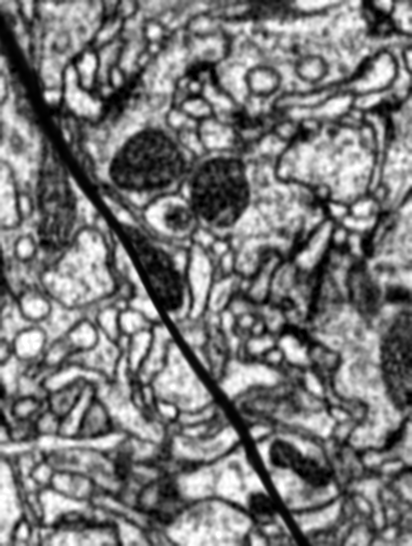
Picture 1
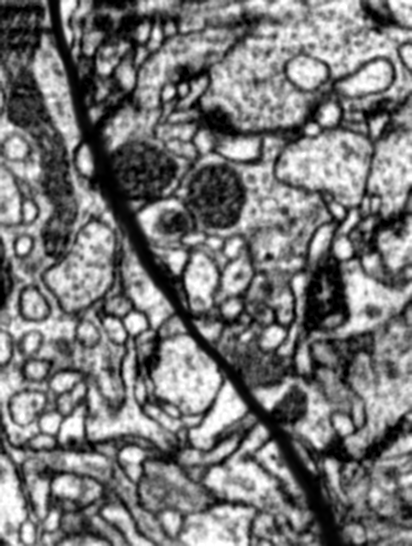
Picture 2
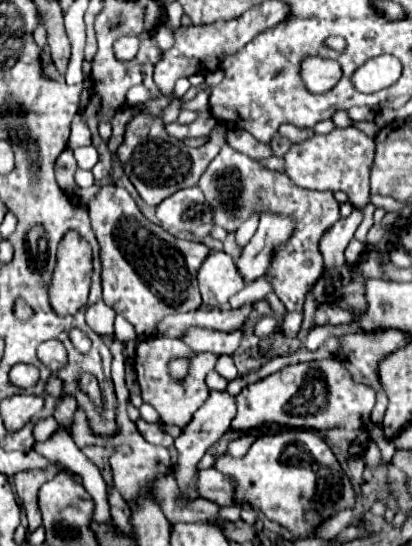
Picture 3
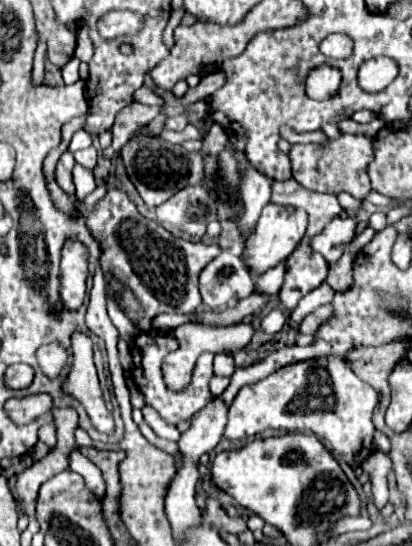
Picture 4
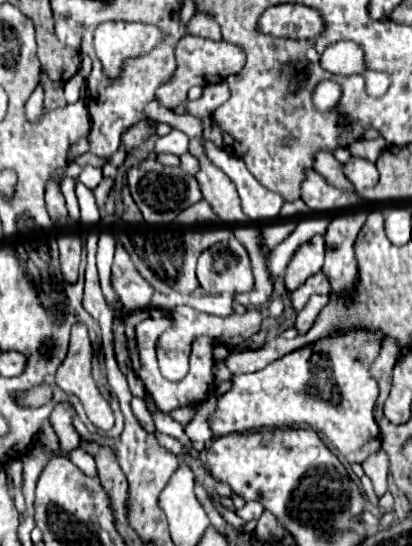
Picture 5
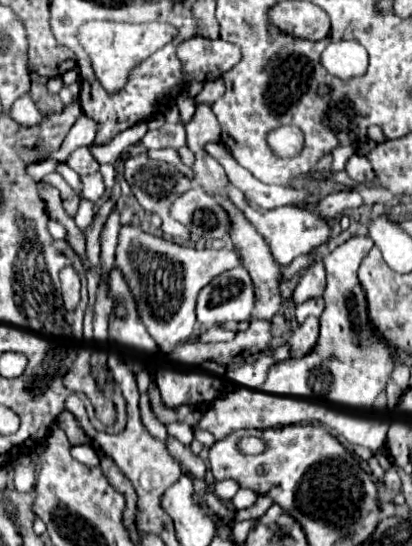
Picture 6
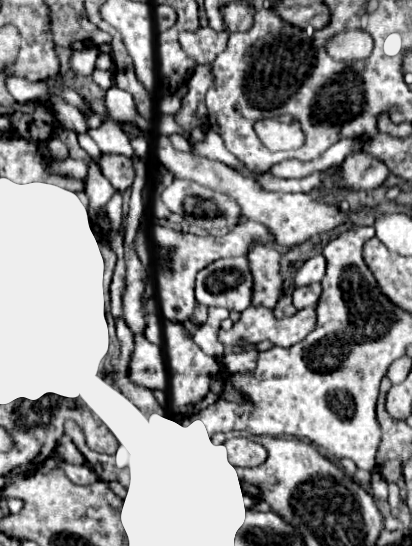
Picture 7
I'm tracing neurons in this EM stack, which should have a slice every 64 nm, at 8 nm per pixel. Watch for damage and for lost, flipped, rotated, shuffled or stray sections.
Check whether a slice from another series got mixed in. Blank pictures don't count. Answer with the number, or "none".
none

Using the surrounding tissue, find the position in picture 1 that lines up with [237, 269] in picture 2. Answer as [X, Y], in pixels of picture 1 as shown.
[234, 272]

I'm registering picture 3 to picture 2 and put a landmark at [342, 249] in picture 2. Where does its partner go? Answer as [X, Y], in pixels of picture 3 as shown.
[350, 245]

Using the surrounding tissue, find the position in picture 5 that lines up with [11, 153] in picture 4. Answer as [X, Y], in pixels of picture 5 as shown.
[15, 175]

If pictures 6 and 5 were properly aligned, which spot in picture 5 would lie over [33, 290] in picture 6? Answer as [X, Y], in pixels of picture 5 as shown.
[32, 256]

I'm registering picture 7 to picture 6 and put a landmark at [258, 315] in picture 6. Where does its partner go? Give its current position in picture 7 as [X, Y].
[251, 305]

